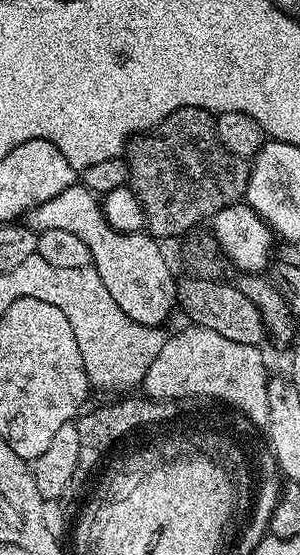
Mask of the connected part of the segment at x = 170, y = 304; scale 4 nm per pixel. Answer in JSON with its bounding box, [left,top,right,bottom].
[23,182,177,328]

